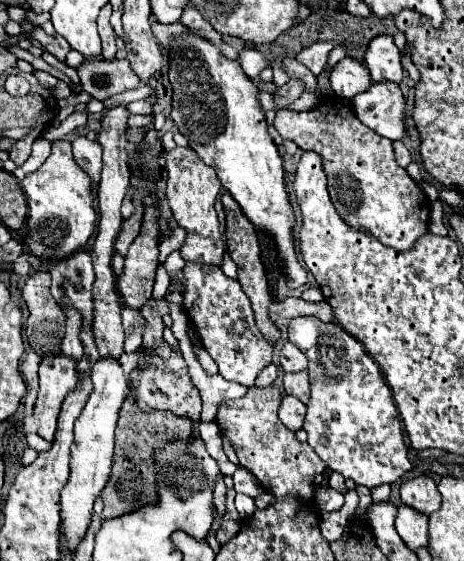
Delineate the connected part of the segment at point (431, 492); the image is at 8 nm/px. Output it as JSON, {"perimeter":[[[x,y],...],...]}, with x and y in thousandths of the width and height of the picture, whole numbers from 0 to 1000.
{"perimeter":[[[903,848],[864,863],[864,891],[899,913],[925,920],[950,906],[950,881],[925,848]]]}

